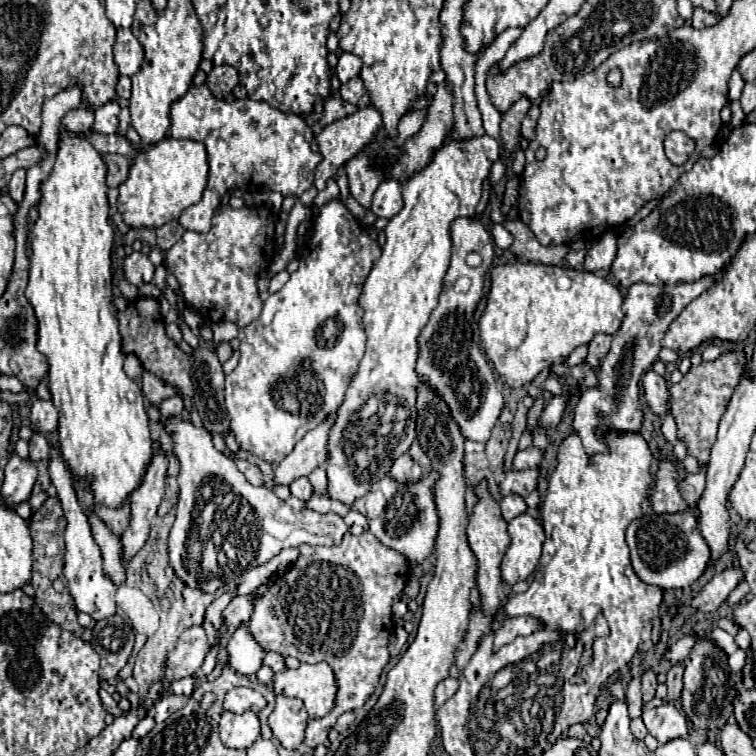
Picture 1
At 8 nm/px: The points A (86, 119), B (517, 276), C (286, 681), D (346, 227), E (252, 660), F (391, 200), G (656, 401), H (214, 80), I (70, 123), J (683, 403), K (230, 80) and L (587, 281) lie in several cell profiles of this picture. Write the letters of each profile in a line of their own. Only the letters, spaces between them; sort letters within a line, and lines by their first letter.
A I
B L
C
D
E
F
G
H K
J

